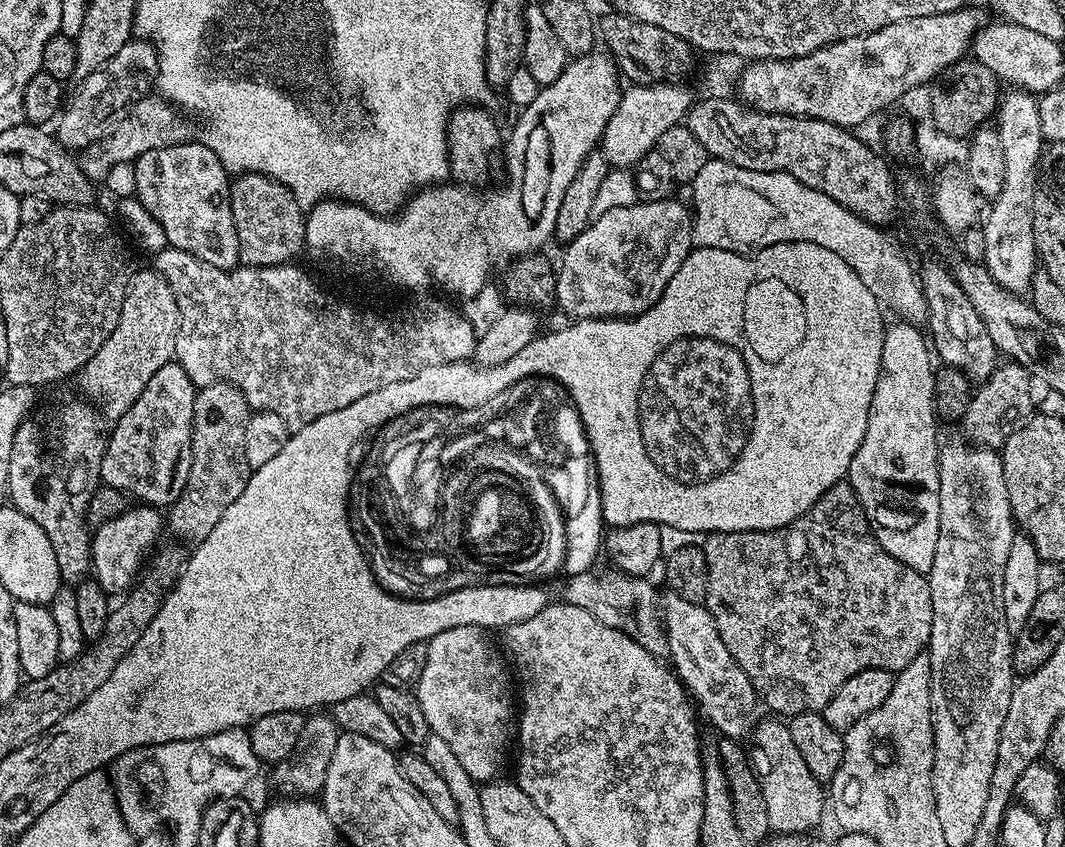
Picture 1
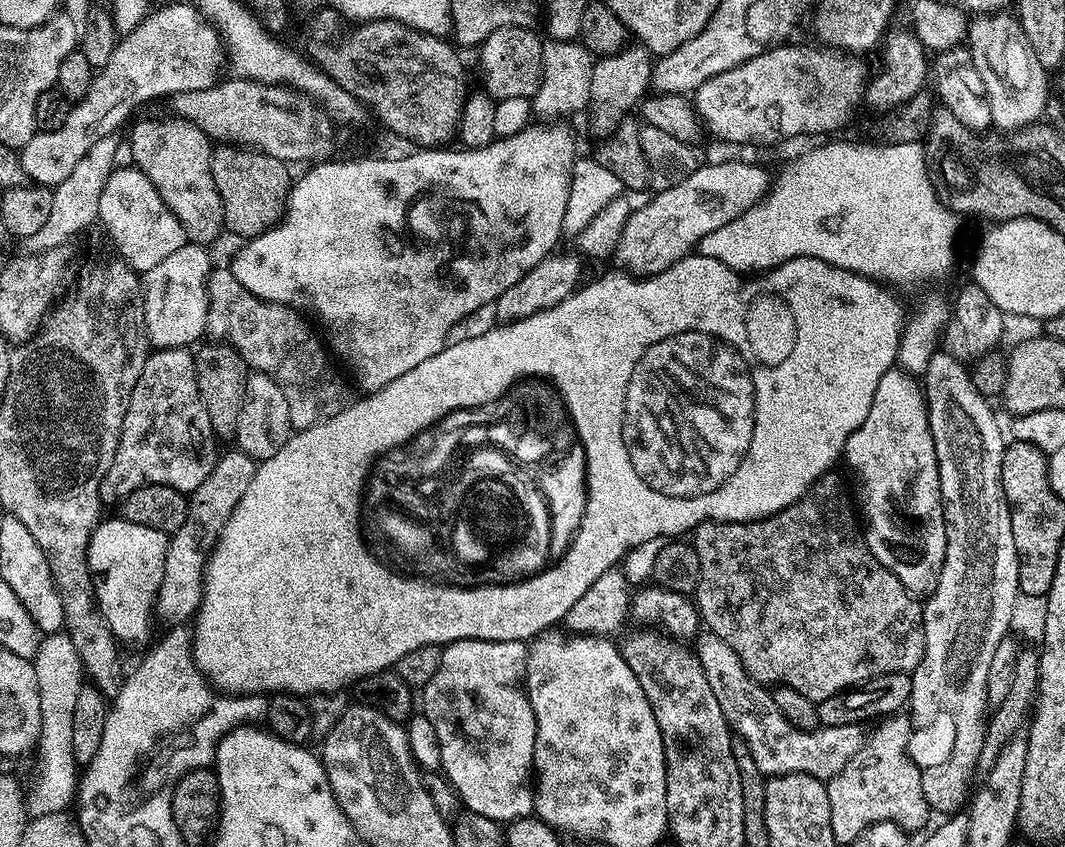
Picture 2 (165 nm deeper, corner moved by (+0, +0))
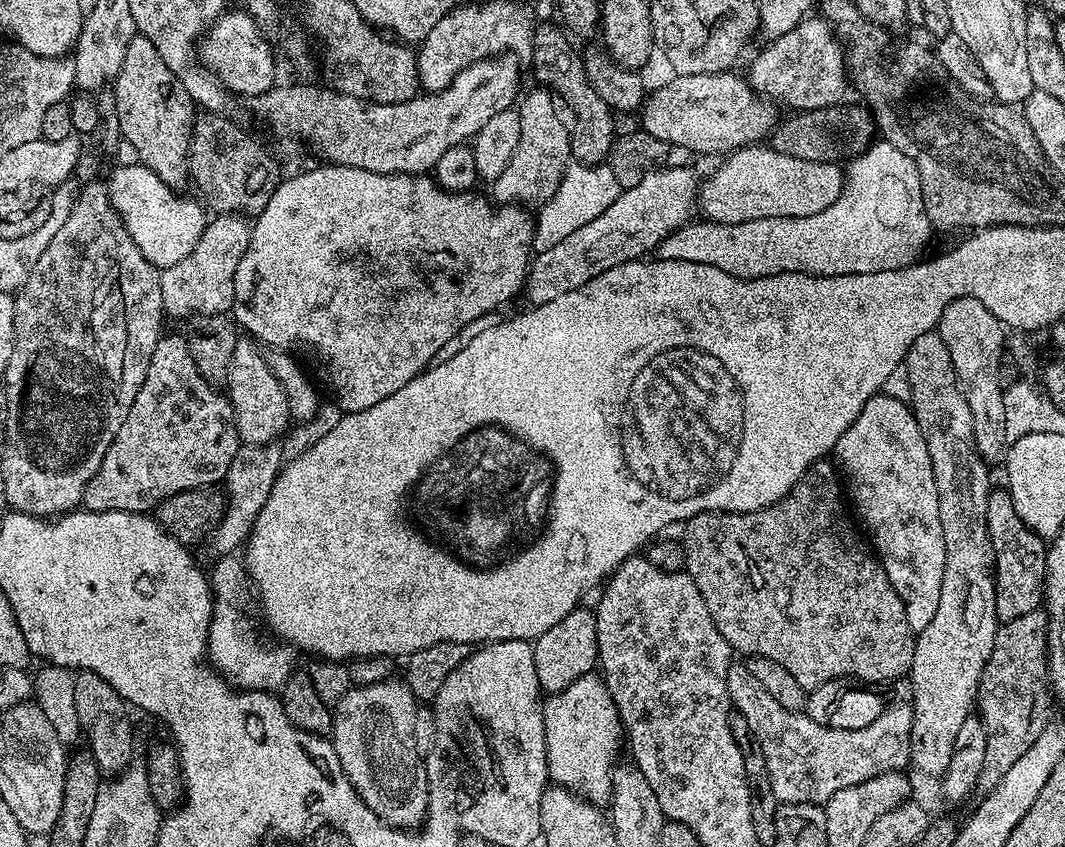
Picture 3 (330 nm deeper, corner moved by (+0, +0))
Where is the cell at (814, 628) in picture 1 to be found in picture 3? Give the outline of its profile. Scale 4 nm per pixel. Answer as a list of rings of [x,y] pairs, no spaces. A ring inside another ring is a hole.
[[[825,458],[815,460],[805,470],[803,478],[783,498],[770,506],[759,508],[753,512],[700,512],[697,516],[692,516],[687,520],[687,528],[682,541],[686,572],[691,576],[694,585],[701,591],[702,598],[706,602],[706,609],[713,618],[714,626],[718,626],[718,634],[722,634],[722,638],[726,638],[733,653],[745,652],[745,657],[748,658],[761,656],[770,658],[770,662],[778,662],[778,666],[790,670],[790,674],[794,674],[795,680],[798,681],[798,686],[802,686],[806,690],[822,686],[822,682],[845,678],[862,680],[869,685],[880,686],[883,680],[891,682],[907,677],[911,673],[914,662],[916,636],[906,622],[906,610],[902,606],[902,598],[898,598],[898,590],[894,590],[879,559],[867,547],[864,549],[860,545],[860,540],[856,537],[857,525],[850,512],[850,517],[848,517],[847,511],[849,512],[849,509],[846,507],[846,500],[842,495],[842,484],[838,479],[837,469],[831,459]]]

